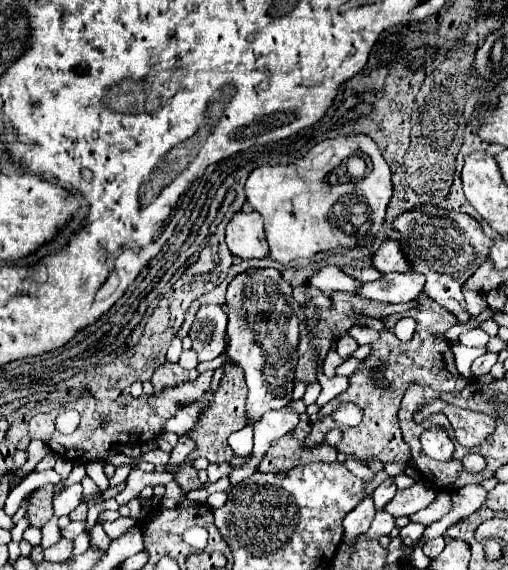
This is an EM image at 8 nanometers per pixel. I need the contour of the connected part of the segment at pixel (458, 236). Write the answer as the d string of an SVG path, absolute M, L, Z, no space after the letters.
M424 204L396 216L392 226L400 234L398 242L412 270L426 276L428 284L424 284L424 290L428 296L446 310L454 312L458 322L468 322L470 314L466 312L466 302L460 290L466 278L470 278L486 260L488 248L492 244L492 240L482 232L480 224L468 214L440 208L438 204Z

